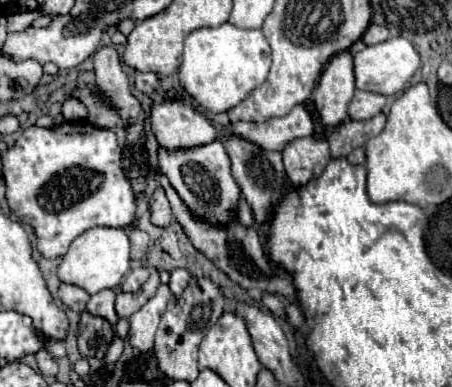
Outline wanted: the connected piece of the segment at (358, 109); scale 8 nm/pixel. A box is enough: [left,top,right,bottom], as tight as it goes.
[348,90,386,120]

